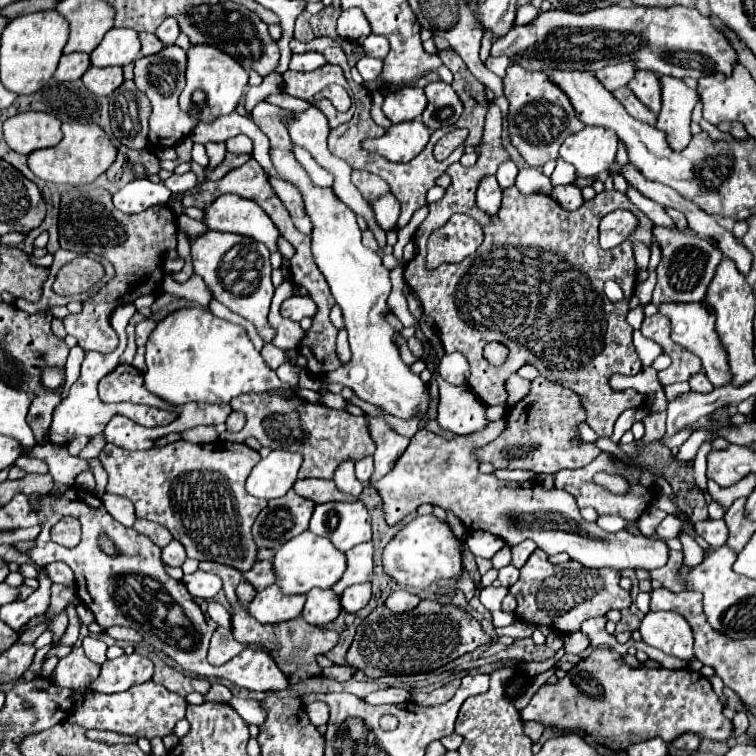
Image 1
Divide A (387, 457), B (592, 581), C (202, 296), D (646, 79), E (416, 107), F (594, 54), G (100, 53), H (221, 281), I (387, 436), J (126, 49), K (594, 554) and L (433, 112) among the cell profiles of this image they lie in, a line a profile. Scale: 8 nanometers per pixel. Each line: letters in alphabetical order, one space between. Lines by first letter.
A I
B
C
D
E
F
G J
H
K
L

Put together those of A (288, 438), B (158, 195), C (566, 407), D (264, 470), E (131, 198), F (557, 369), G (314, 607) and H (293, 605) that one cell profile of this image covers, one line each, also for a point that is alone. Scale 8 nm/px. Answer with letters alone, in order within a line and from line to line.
A
B E
C
D
F
G
H

